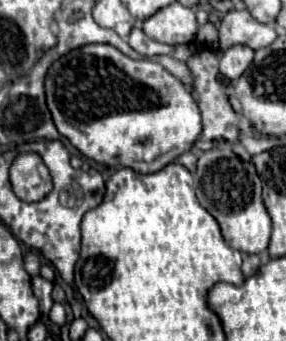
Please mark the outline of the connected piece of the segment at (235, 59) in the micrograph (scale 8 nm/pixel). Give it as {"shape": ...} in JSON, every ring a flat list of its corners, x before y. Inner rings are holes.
{"shape":[[233,46,221,54,221,76,227,82,239,80,245,68,253,62,253,50,245,46]]}

